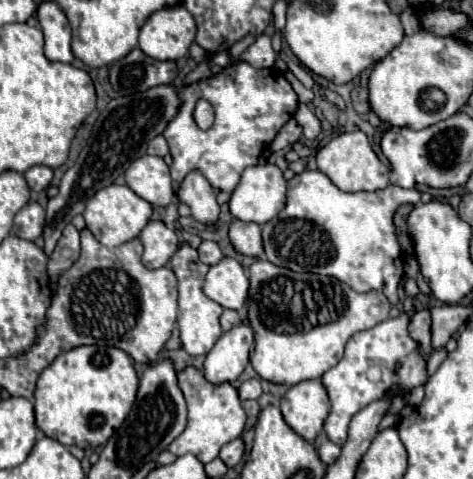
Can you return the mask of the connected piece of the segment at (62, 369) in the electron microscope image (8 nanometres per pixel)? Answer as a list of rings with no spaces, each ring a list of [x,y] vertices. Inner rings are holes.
[[[83,345],[59,355],[43,369],[35,389],[37,427],[63,445],[93,449],[121,427],[131,411],[139,387],[133,359],[117,347]]]

